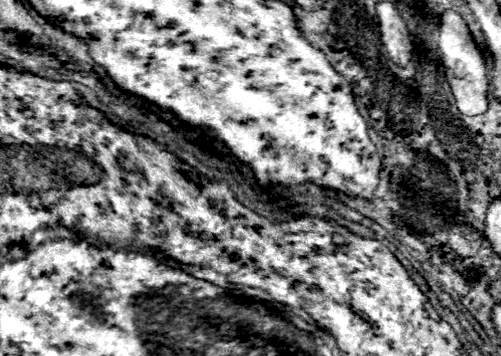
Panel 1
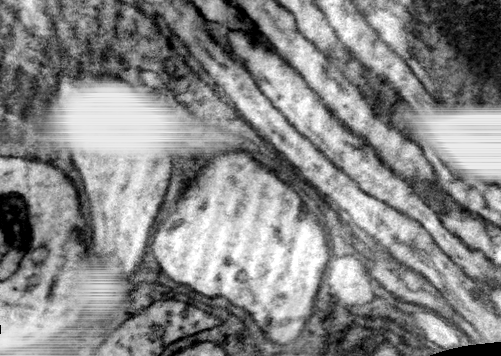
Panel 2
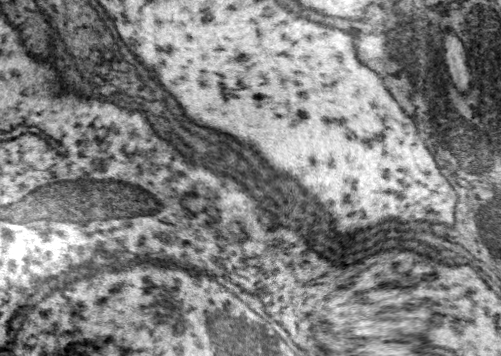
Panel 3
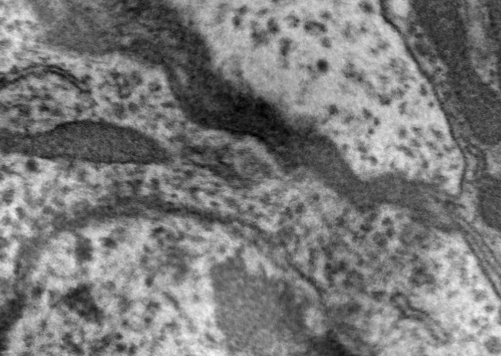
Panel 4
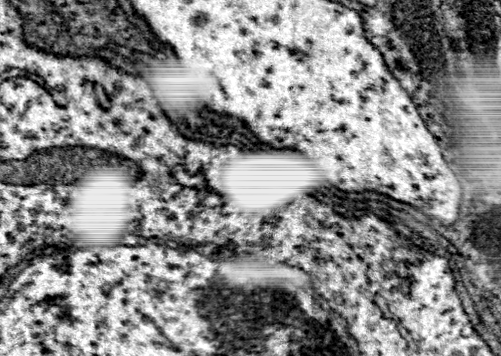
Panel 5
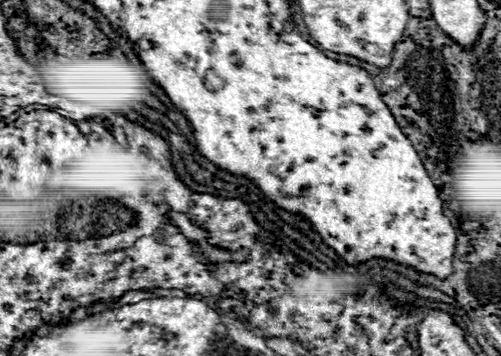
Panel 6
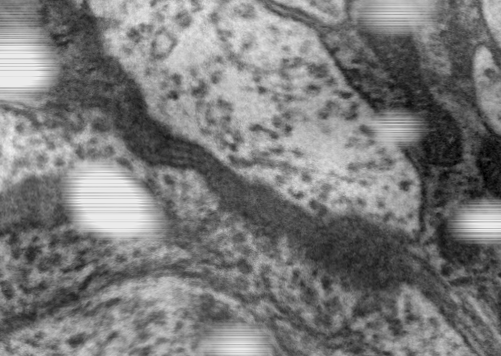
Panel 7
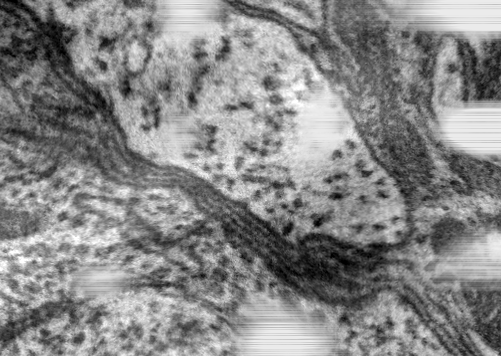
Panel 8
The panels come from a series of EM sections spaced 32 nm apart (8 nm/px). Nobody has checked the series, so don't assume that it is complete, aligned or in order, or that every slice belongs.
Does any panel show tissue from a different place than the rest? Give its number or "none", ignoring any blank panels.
2

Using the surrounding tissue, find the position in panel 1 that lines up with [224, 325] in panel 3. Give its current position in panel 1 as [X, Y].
[161, 309]

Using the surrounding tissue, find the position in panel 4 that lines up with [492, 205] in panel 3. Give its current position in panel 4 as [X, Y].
[500, 177]

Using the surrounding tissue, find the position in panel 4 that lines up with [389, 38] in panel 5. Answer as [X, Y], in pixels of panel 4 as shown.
[410, 21]

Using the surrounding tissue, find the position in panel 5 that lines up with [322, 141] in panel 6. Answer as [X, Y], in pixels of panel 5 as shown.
[308, 87]

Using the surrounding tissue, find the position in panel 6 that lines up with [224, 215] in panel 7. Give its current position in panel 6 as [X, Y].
[257, 249]

